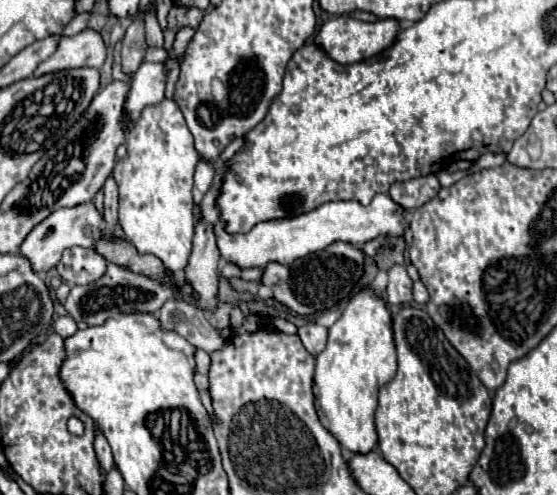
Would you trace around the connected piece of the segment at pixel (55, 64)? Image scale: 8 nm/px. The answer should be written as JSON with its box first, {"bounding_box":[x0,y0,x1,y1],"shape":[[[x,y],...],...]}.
{"bounding_box":[33,30,105,76],"shape":[[[83,30],[77,36],[63,36],[53,56],[43,60],[33,76],[45,76],[45,72],[59,72],[65,68],[99,68],[105,62],[105,44],[93,30]]]}

